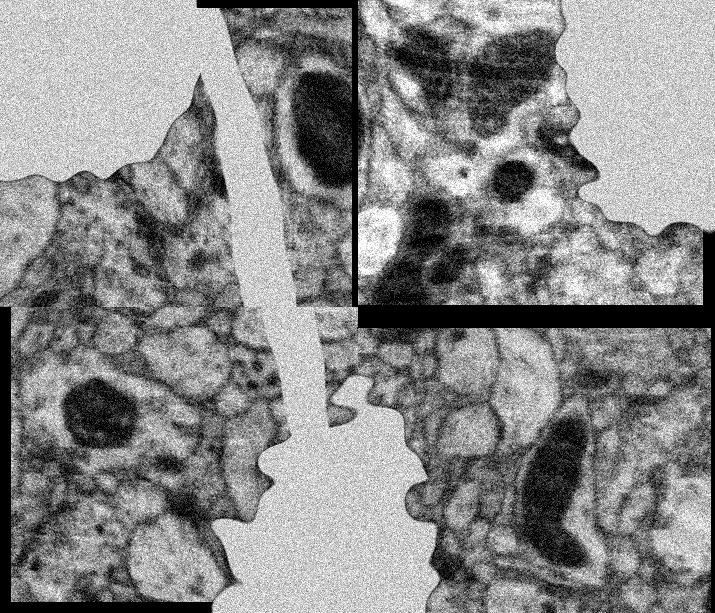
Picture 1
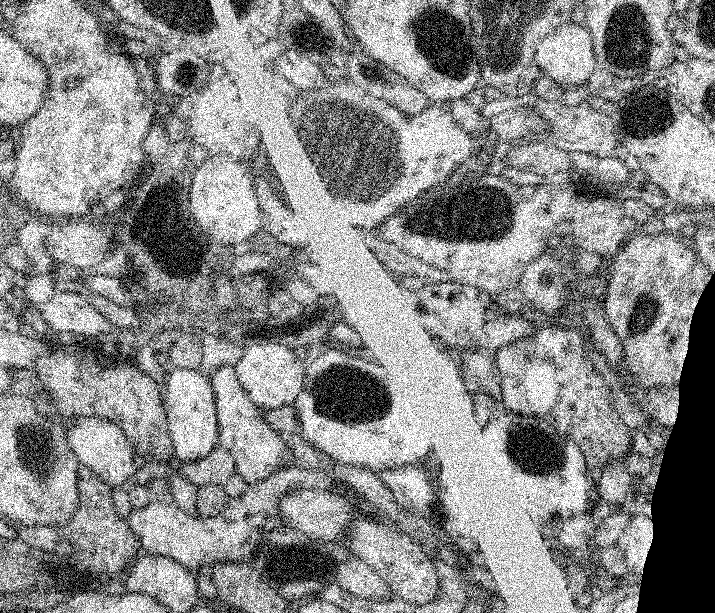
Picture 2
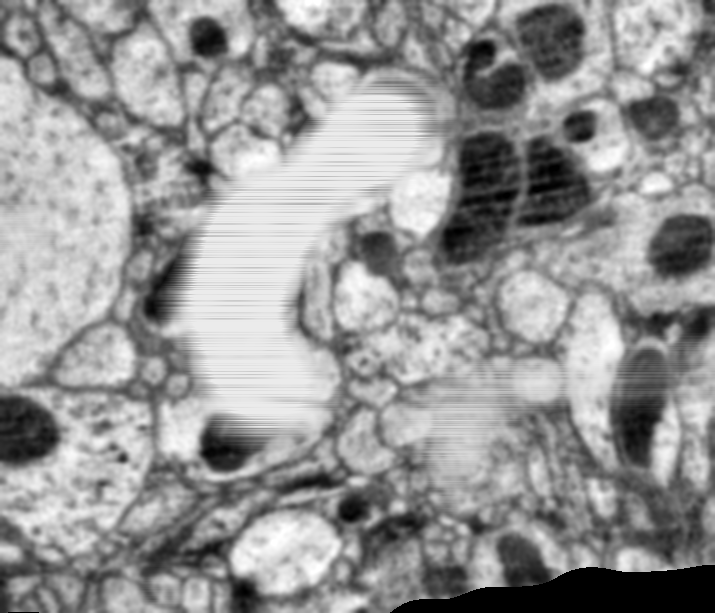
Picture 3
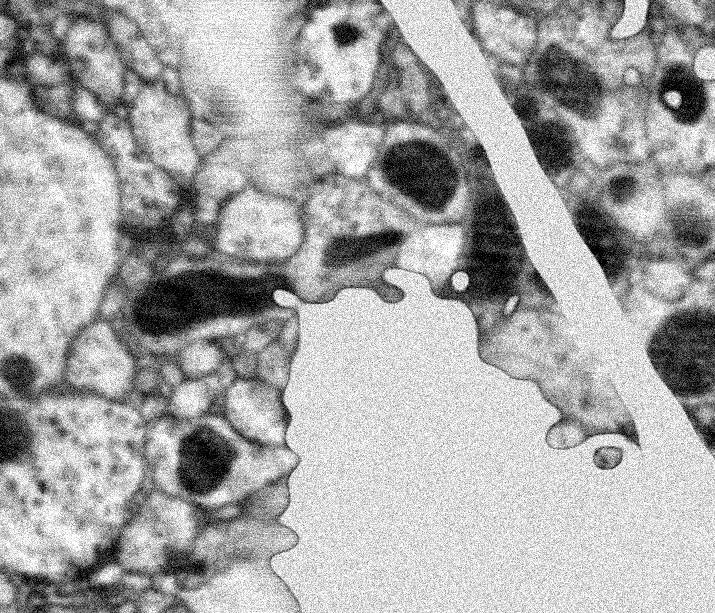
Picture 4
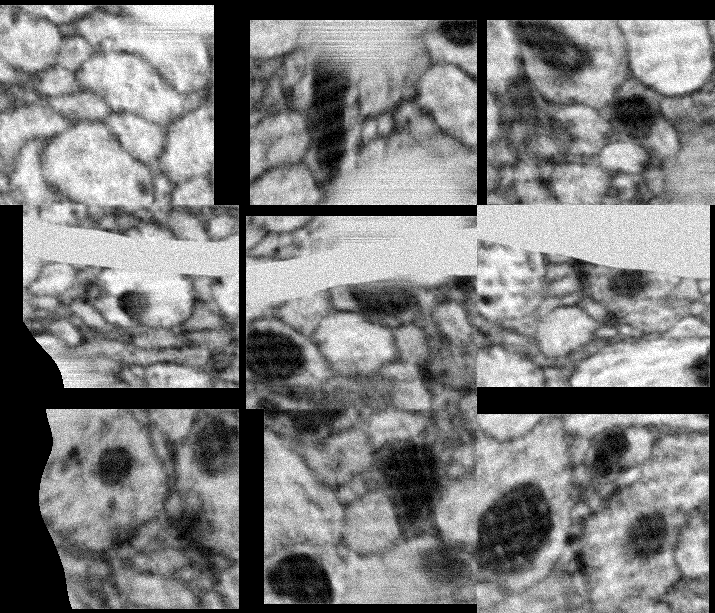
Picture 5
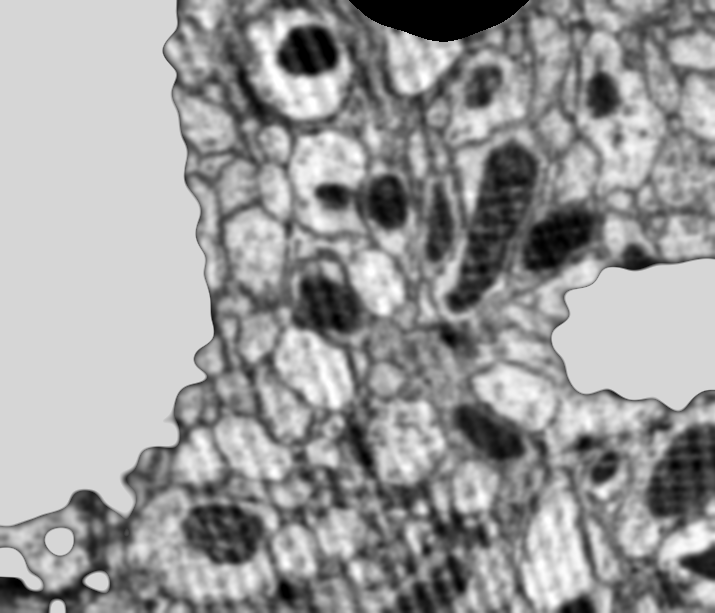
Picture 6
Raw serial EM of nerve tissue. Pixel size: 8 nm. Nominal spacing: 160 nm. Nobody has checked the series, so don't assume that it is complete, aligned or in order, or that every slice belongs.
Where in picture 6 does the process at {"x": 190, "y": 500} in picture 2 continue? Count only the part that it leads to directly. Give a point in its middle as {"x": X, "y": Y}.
{"x": 237, "y": 390}

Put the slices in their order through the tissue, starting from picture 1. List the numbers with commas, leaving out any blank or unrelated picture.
1, 3, 4, 5, 6, 2

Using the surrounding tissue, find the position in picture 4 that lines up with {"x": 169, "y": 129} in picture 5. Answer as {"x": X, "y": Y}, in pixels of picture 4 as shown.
{"x": 205, "y": 171}

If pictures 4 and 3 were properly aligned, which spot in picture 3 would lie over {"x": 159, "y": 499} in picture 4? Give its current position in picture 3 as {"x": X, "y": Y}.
{"x": 185, "y": 479}

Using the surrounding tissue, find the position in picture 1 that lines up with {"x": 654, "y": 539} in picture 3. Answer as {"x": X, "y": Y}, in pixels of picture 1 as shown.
{"x": 544, "y": 593}

